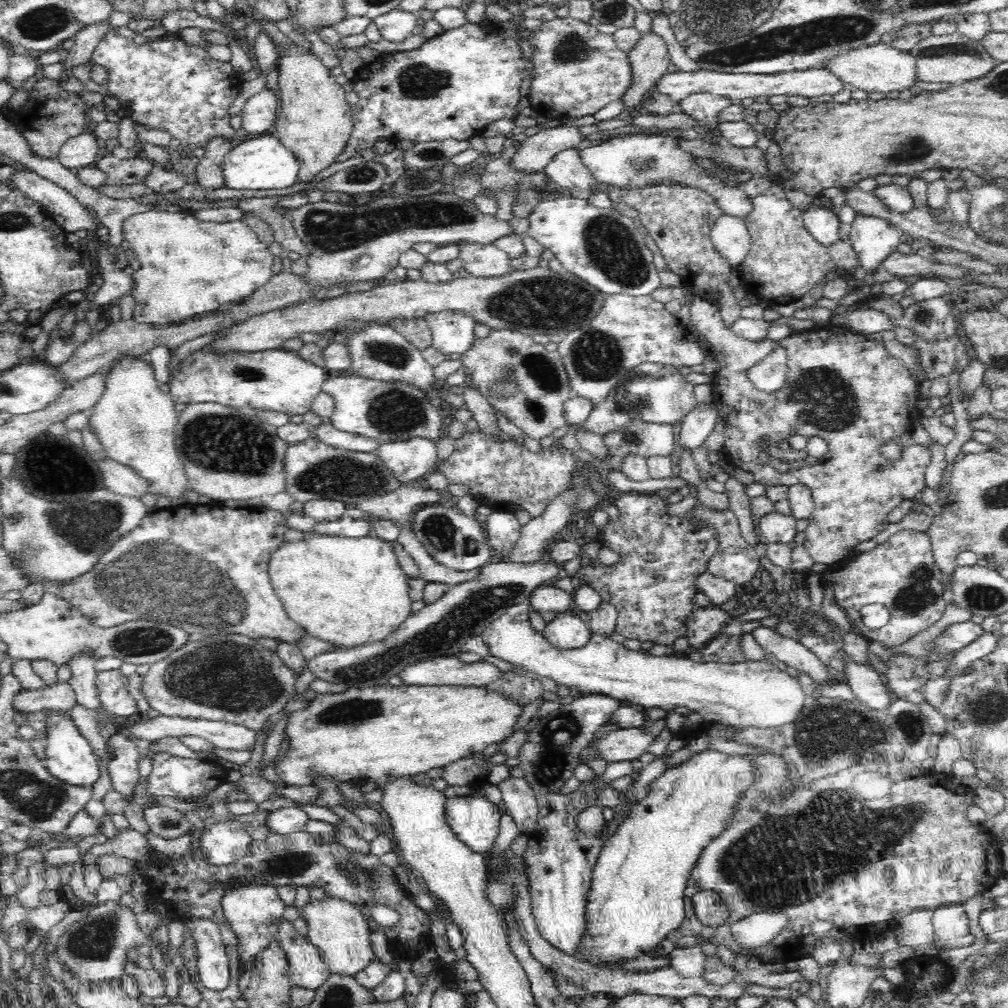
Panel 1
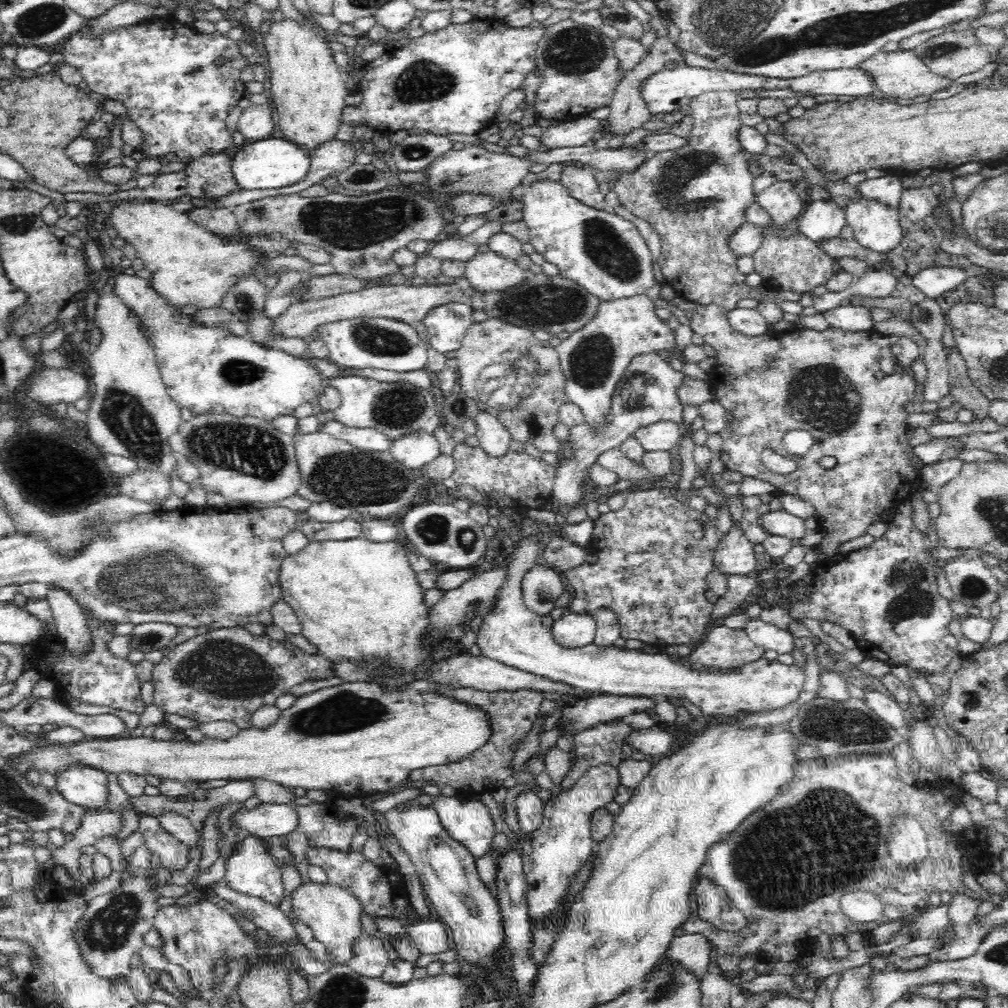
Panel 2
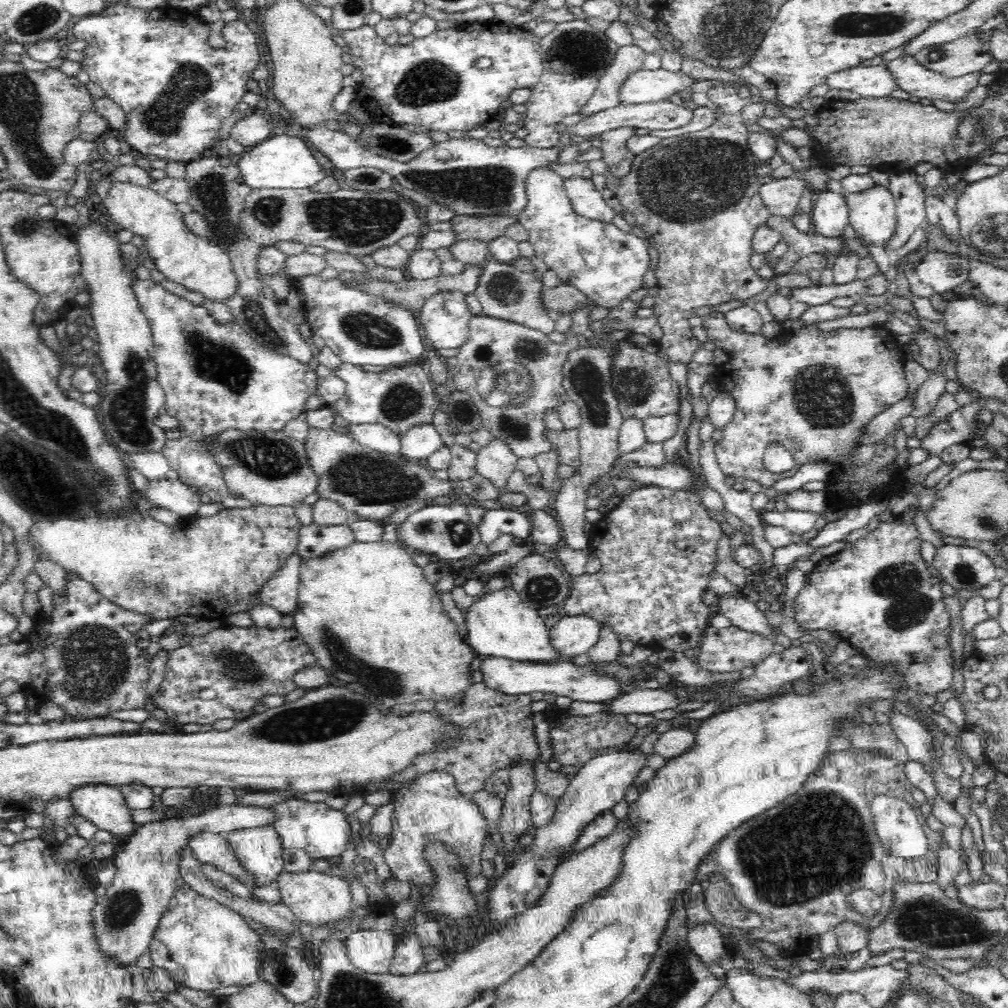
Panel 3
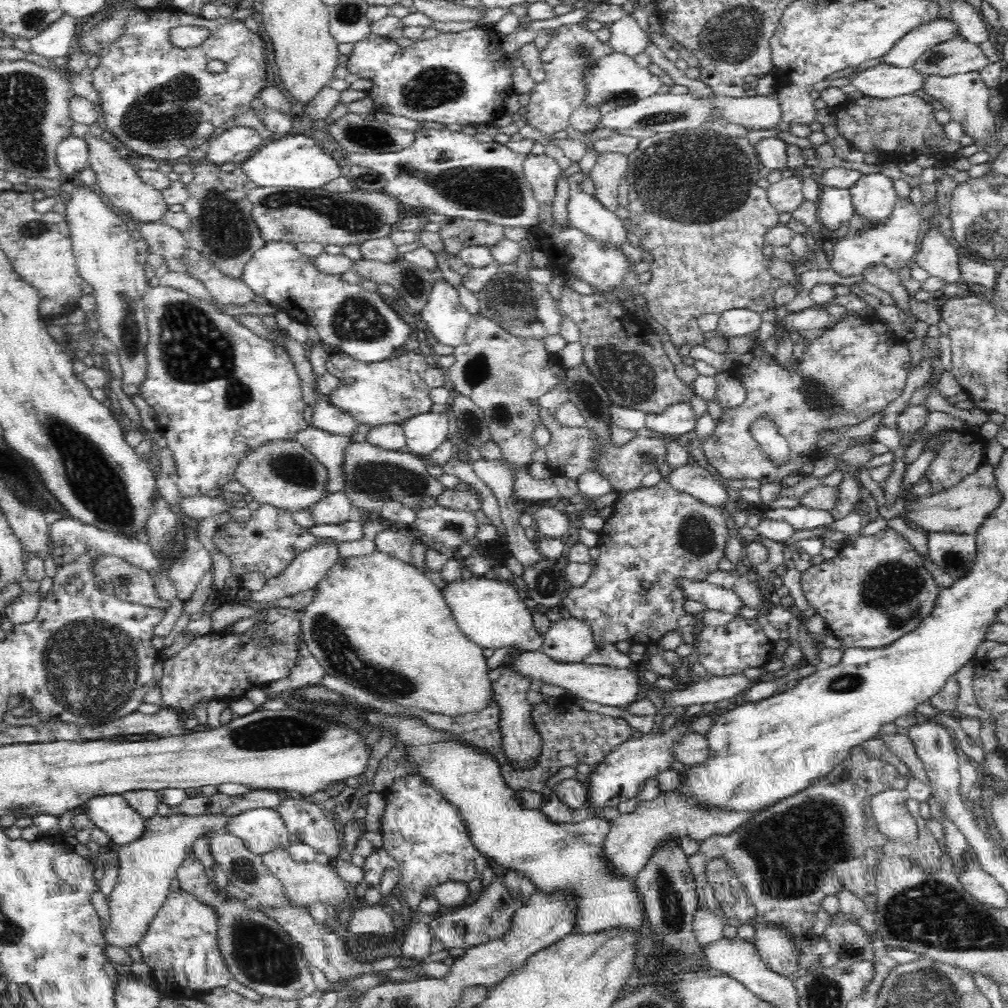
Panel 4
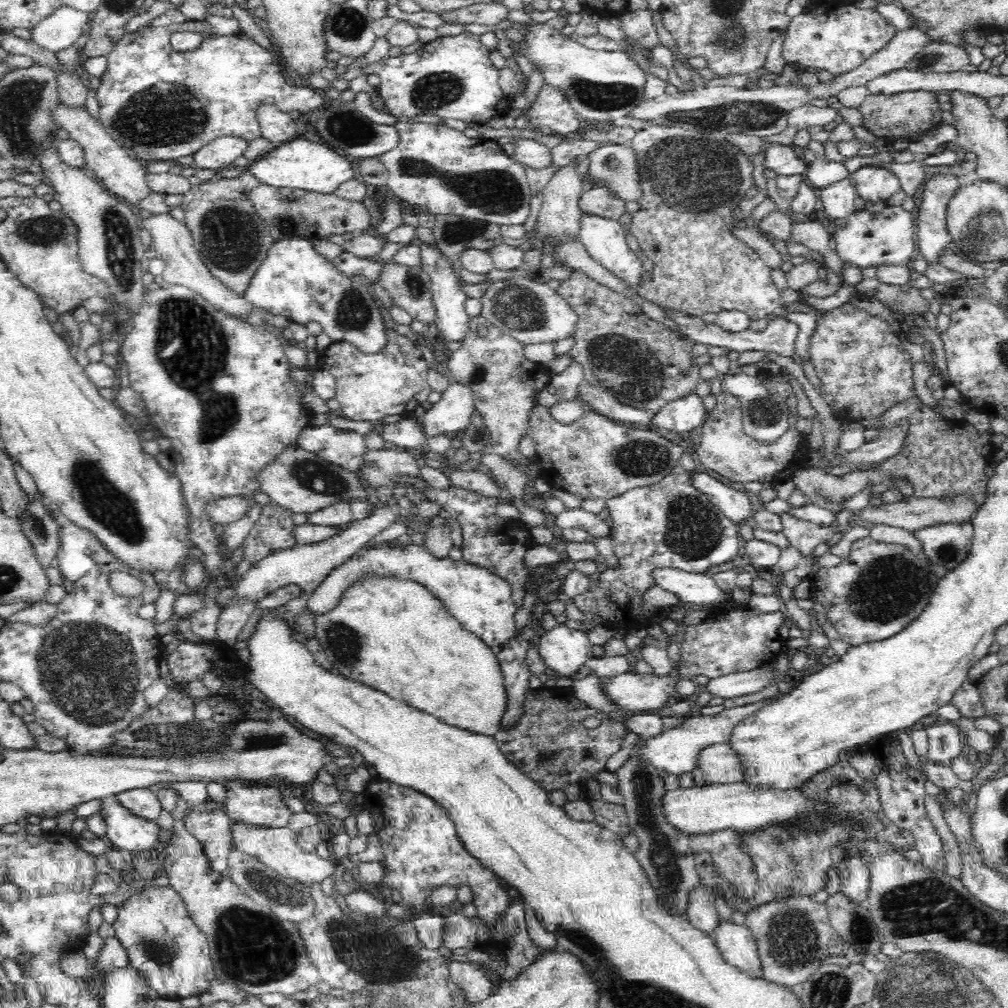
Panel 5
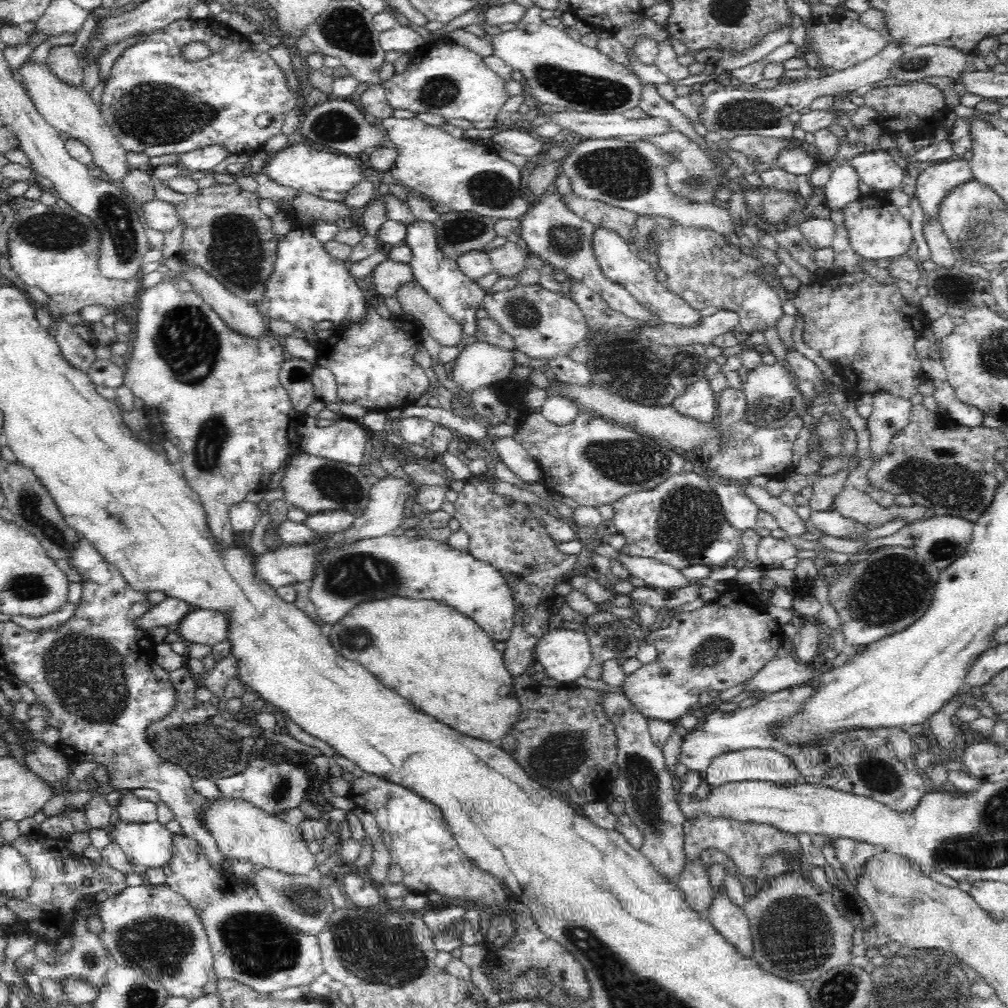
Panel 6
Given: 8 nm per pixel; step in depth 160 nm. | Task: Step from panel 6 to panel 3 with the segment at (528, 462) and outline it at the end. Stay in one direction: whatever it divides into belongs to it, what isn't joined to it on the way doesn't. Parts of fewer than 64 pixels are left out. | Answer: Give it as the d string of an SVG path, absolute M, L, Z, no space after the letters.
M432 423L414 426L401 437L400 453L408 460L423 463L433 452L444 445Z

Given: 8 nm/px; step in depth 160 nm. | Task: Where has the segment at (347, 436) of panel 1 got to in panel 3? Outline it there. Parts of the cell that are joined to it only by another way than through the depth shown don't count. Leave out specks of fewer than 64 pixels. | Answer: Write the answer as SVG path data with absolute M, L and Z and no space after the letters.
M348 424L346 434L360 446L368 447L370 450L386 454L400 453L400 436L386 426L380 424Z

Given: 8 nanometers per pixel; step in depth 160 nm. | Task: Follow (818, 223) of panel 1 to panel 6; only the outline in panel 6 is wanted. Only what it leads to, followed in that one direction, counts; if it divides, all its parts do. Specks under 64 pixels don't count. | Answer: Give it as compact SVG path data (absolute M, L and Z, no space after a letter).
M849 163L835 164L835 172L830 181L824 186L824 194L829 208L843 210L845 206L862 198L864 188L861 187Z

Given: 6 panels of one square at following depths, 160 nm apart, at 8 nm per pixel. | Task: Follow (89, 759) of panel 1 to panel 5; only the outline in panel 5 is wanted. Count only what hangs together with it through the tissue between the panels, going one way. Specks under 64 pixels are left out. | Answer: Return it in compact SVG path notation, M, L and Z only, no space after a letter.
M116 797L102 799L99 813L106 823L106 836L116 850L147 851L157 843L159 825L134 815Z

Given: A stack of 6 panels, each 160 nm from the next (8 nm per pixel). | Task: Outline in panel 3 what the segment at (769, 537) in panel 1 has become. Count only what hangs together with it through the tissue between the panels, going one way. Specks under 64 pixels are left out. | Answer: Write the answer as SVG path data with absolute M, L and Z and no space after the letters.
M776 509L772 511L762 510L760 515L765 525L783 528L790 534L798 534L798 536L812 530L815 522L821 516L820 514L796 512L790 509L783 512L776 511Z

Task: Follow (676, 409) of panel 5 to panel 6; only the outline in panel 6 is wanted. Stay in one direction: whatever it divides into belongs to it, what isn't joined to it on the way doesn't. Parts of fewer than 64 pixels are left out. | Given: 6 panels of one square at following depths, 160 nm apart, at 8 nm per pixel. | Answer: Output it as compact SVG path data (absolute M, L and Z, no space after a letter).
M703 377L686 388L686 391L672 402L671 407L684 418L706 424L716 416L716 404L717 398L710 391L709 381Z

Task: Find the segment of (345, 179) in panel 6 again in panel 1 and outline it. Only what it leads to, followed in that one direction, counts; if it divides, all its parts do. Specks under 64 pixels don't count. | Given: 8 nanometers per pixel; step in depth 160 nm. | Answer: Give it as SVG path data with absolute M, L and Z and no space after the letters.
M272 131L240 142L228 152L222 164L224 187L239 191L289 188L297 184L298 170L298 161L294 159L294 155L290 155L290 152L282 147L282 143Z

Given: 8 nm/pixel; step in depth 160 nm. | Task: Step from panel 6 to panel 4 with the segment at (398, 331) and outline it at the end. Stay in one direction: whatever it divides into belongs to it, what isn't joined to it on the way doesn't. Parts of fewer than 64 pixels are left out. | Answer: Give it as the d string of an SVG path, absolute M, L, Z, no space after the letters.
M405 345L400 346L392 359L380 363L366 364L352 360L348 355L334 351L326 360L328 372L342 380L337 392L330 396L329 403L348 416L351 416L358 424L369 424L371 427L384 426L386 424L397 424L402 427L404 422L420 414L428 414L432 408L432 400L429 398L431 388L425 379L426 370L429 367L427 360L418 351L404 351Z

